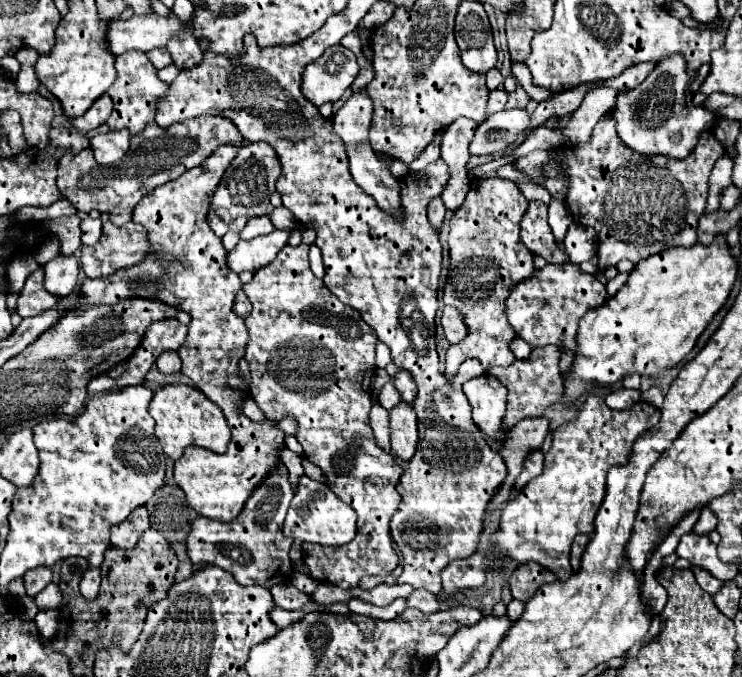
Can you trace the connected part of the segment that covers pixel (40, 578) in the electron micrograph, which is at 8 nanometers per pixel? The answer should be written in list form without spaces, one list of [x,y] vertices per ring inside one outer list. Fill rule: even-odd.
[[[34,568],[34,570],[26,572],[26,576],[24,576],[26,596],[34,598],[34,596],[36,596],[40,590],[44,590],[50,582],[52,582],[52,570],[50,570],[50,568]]]

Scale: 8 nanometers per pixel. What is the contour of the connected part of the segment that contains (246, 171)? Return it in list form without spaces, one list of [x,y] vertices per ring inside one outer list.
[[[258,142],[240,148],[236,158],[230,162],[230,168],[226,168],[212,198],[208,224],[216,232],[216,236],[224,236],[228,230],[240,232],[252,216],[266,214],[270,206],[270,196],[276,190],[274,186],[278,176],[280,176],[280,162],[270,144]]]

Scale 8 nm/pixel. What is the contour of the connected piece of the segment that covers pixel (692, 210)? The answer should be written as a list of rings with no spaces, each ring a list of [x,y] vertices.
[[[608,112],[596,124],[590,142],[566,148],[562,154],[548,150],[534,150],[514,162],[524,176],[534,184],[544,184],[544,166],[560,160],[566,174],[566,204],[574,222],[590,226],[598,234],[598,272],[628,258],[640,262],[646,256],[658,254],[674,246],[696,244],[696,224],[706,208],[708,176],[718,158],[724,156],[724,146],[716,140],[712,130],[700,134],[694,152],[684,158],[642,156],[626,148],[616,134],[614,116]]]

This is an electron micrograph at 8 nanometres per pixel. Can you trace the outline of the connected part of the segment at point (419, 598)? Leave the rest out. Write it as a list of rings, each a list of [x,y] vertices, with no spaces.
[[[414,590],[408,598],[406,598],[406,604],[410,606],[410,608],[418,608],[418,610],[422,610],[422,612],[438,612],[440,608],[440,600],[438,600],[438,596],[434,596],[434,594],[430,594],[430,592],[426,592],[426,590]]]

